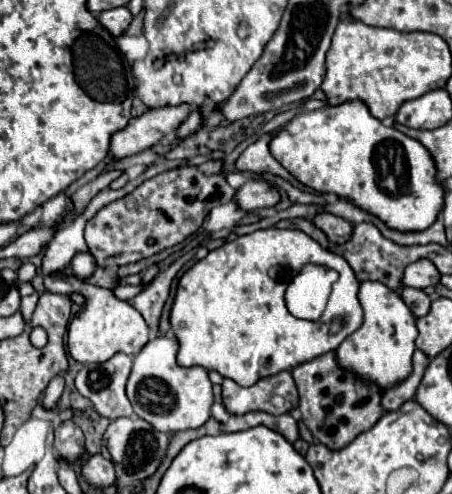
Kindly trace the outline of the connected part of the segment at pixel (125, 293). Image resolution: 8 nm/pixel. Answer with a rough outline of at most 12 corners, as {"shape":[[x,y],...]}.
{"shape":[[126,286],[116,288],[120,300],[132,300],[146,286]]}

